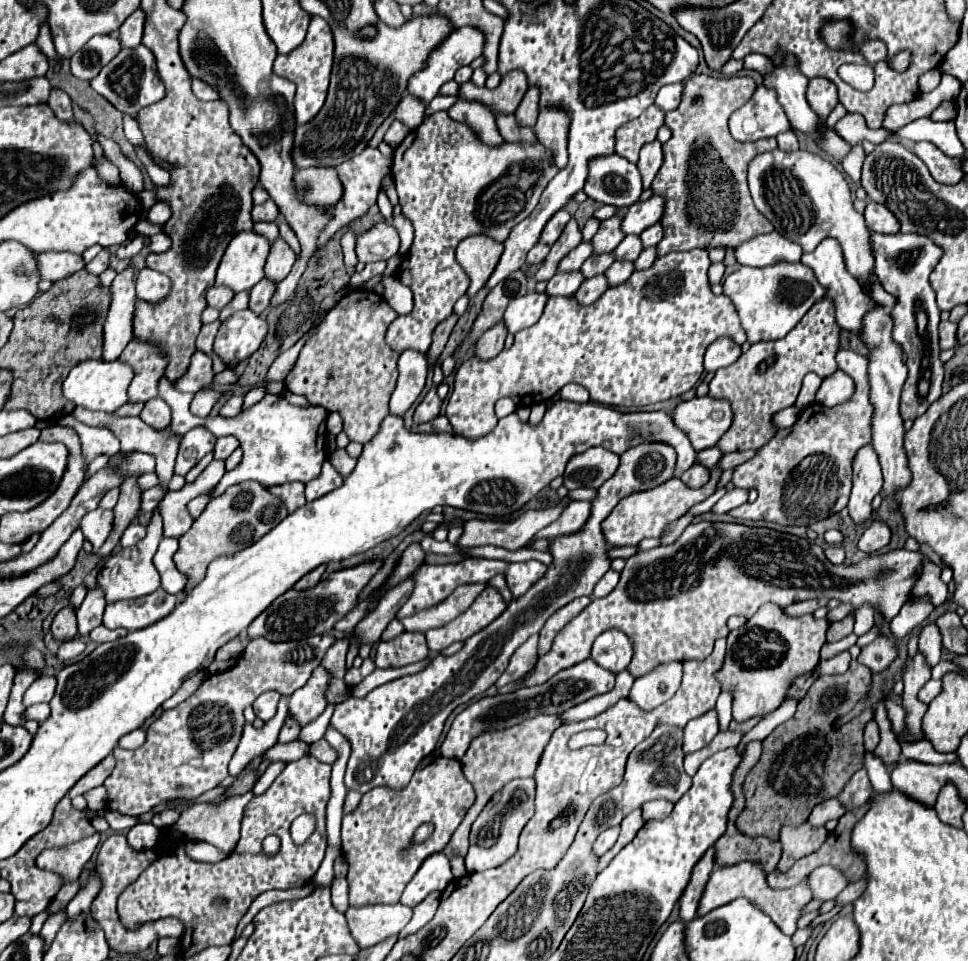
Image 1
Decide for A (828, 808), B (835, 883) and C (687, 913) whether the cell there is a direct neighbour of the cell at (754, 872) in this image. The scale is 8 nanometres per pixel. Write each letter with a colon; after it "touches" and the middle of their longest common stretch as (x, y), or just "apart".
A: apart
B: touches (809, 887)
C: touches (704, 890)

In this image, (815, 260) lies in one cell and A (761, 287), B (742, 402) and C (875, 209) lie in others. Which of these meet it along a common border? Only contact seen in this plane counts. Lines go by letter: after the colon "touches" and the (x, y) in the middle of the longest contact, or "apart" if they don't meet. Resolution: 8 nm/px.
A: touches (815, 276)
B: touches (834, 310)
C: apart

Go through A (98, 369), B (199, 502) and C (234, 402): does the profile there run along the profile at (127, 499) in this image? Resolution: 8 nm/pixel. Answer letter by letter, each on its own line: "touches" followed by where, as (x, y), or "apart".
A: apart
B: apart
C: apart

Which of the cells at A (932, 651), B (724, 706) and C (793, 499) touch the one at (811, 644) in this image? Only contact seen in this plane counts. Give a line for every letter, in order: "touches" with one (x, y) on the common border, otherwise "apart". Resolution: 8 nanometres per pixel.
A: apart
B: touches (732, 699)
C: apart

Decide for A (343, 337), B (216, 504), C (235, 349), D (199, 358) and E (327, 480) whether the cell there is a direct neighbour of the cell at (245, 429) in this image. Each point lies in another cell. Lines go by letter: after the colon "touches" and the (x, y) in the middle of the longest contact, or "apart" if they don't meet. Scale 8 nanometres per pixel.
A: touches (320, 406)
B: touches (241, 482)
C: apart
D: touches (182, 390)
E: touches (319, 472)

